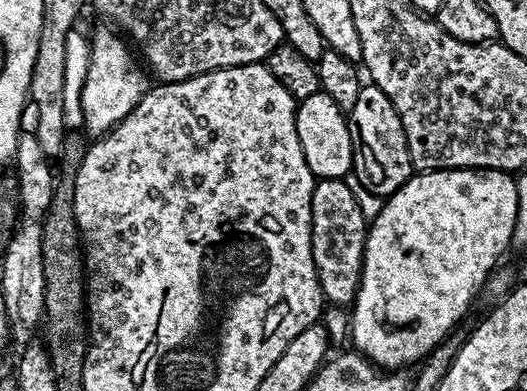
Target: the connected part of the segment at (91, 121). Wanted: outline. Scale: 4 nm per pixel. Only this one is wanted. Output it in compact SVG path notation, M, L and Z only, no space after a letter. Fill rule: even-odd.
M105 26L91 34L87 80L83 82L81 93L81 107L85 117L83 126L93 136L104 136L118 126L133 111L135 104L139 104L139 100L151 86L150 79L130 43L116 29Z

